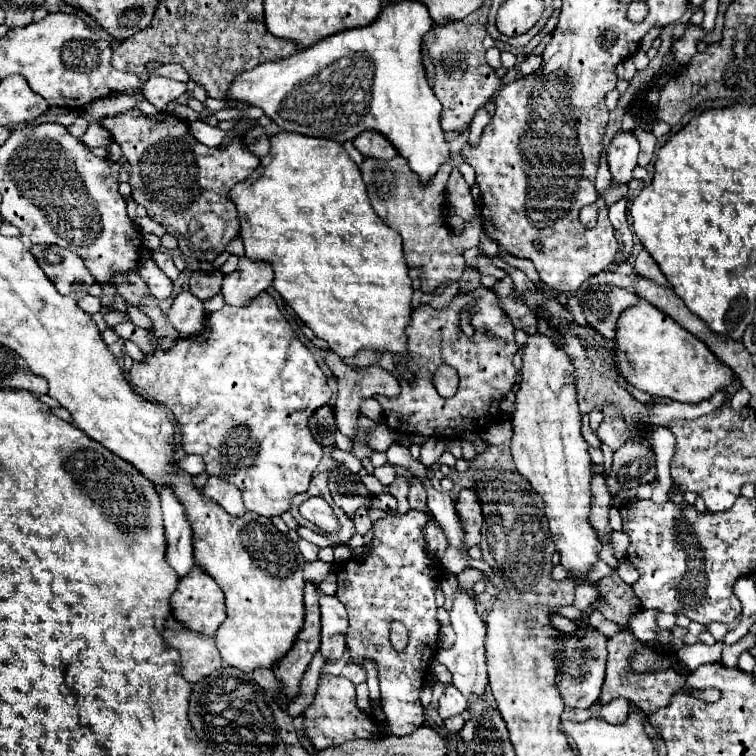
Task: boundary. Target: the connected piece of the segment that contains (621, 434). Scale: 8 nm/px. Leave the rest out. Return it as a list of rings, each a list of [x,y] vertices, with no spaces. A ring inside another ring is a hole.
[[[605,418],[603,424],[599,426],[597,436],[611,450],[617,450],[617,448],[621,448],[631,438],[631,432],[629,432],[629,428],[625,426],[623,420],[619,420],[619,418]]]

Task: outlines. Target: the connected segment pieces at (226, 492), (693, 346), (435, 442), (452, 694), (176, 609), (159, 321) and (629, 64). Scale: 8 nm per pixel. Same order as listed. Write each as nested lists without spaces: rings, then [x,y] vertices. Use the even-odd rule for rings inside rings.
[[[219,476],[209,478],[209,482],[203,488],[203,494],[213,498],[231,516],[243,516],[245,514],[245,506],[243,506],[239,488],[235,488],[233,484],[221,480]]]
[[[639,300],[635,306],[623,310],[615,330],[615,362],[619,374],[651,396],[697,404],[737,380],[701,340],[695,340],[691,332],[675,324],[675,320],[647,300]]]
[[[431,436],[431,438],[421,446],[421,458],[419,458],[419,460],[429,468],[433,462],[439,460],[439,456],[443,454],[443,450],[445,450],[443,440],[437,438],[437,436]]]
[[[449,684],[443,696],[439,698],[439,716],[447,720],[455,714],[461,714],[463,710],[467,710],[467,700],[461,696],[461,692],[453,684]]]
[[[193,566],[189,576],[185,576],[179,582],[177,590],[171,596],[171,614],[187,630],[193,630],[193,632],[199,632],[199,634],[205,634],[205,636],[213,636],[217,632],[217,628],[223,624],[223,620],[225,620],[223,592],[221,592],[221,588],[215,584],[215,580],[211,576],[207,576],[201,568]]]
[[[153,296],[145,298],[143,312],[149,316],[154,326],[154,335],[158,345],[164,351],[171,349],[174,342],[181,338],[180,334],[174,329],[166,316],[161,312],[157,300]]]
[[[627,58],[627,60],[623,60],[621,64],[617,64],[617,70],[615,70],[615,72],[617,72],[619,78],[623,78],[623,80],[631,80],[633,74],[635,74],[637,70],[635,70],[635,66],[633,66],[633,60]]]

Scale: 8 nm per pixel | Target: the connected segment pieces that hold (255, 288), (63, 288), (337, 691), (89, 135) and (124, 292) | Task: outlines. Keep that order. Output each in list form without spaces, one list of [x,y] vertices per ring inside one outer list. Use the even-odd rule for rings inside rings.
[[[239,258],[239,268],[223,276],[223,298],[225,304],[243,306],[259,296],[273,282],[273,270],[265,262],[251,262],[249,258]]]
[[[33,246],[31,254],[37,258],[39,266],[47,274],[47,278],[55,284],[57,292],[71,298],[83,298],[87,288],[95,282],[83,260],[59,246]]]
[[[323,674],[313,698],[313,704],[303,712],[303,734],[311,740],[313,748],[323,750],[327,746],[333,744],[343,744],[349,740],[357,740],[357,738],[379,738],[381,736],[381,724],[361,712],[355,704],[355,686],[351,680],[341,678],[341,676],[329,676]]]
[[[89,124],[89,128],[87,128],[87,132],[83,134],[81,142],[83,142],[87,148],[99,148],[99,146],[107,148],[107,146],[111,144],[111,136],[109,136],[109,132],[103,130],[99,124]]]
[[[137,272],[129,276],[113,276],[113,282],[117,292],[123,296],[123,300],[131,306],[139,308],[143,304],[143,298],[149,294],[147,286],[143,284],[143,278]]]

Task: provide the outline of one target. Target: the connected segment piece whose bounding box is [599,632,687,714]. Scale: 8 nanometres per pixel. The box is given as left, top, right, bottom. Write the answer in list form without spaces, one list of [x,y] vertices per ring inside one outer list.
[[[623,632],[617,634],[615,638],[611,638],[607,642],[607,650],[609,650],[609,658],[607,658],[607,676],[605,676],[605,684],[599,696],[599,704],[609,704],[611,700],[625,696],[631,704],[635,704],[639,710],[643,710],[645,714],[655,712],[657,708],[663,708],[671,702],[671,696],[675,692],[679,692],[685,686],[685,676],[677,674],[675,670],[661,670],[655,674],[633,674],[629,670],[629,656],[641,646],[641,642],[631,634],[631,632]]]

